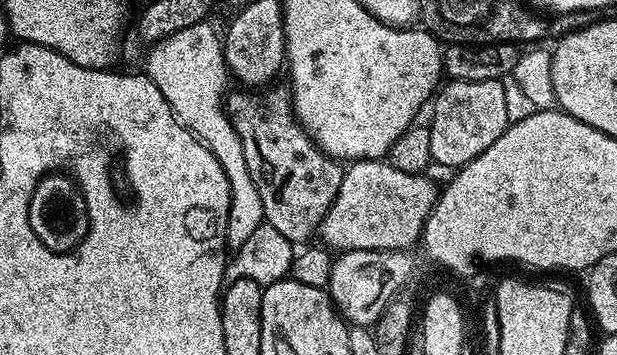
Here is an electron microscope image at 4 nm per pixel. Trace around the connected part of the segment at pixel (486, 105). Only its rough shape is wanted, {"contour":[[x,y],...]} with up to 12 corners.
{"contour":[[448,80],[428,122],[438,167],[463,168],[510,121],[497,80]]}

